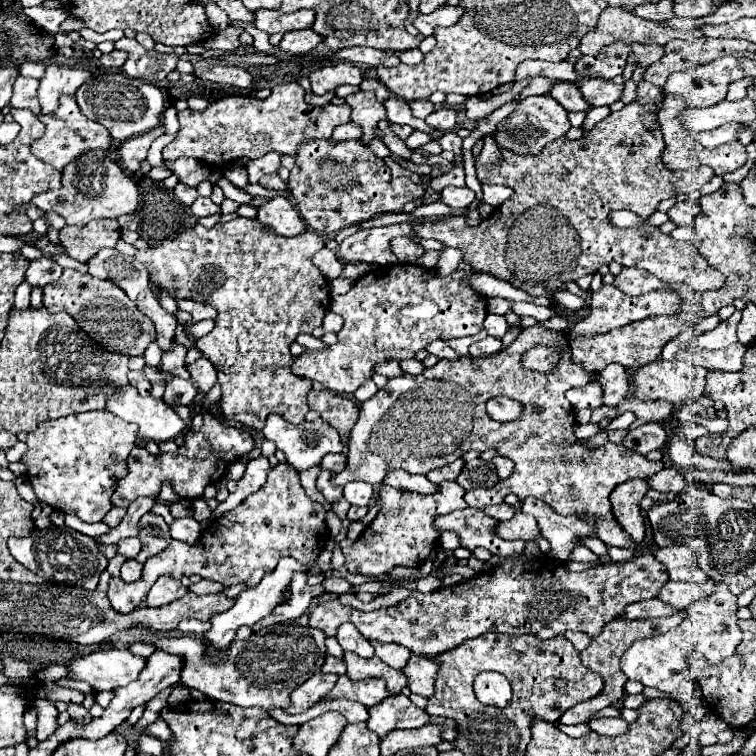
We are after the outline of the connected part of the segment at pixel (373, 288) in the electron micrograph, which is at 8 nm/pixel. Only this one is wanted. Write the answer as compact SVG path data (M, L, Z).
M463 262L453 276L435 276L417 264L377 266L375 272L361 276L343 296L331 296L331 310L343 316L339 340L325 350L305 350L295 358L293 370L299 376L321 382L337 394L353 394L365 384L375 364L383 360L405 360L427 348L433 340L453 340L477 334L487 316L487 300L463 282L463 276L473 274Z

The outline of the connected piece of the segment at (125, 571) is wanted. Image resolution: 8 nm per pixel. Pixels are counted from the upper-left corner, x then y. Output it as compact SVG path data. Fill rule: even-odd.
M127 560L127 562L121 566L121 578L123 578L125 582L135 582L135 580L139 580L141 570L143 570L143 566L141 566L137 560Z

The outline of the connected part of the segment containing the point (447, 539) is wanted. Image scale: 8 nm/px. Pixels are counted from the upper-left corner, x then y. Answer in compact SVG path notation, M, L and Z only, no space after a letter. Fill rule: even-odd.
M443 532L439 538L440 546L448 551L448 550L455 550L457 547L460 546L460 539L455 534L455 532Z

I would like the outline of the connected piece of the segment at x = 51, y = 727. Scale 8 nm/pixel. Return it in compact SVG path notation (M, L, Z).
M37 700L35 702L35 712L39 716L39 722L37 722L37 740L45 740L57 728L59 710L57 710L55 702L51 702L51 700Z

